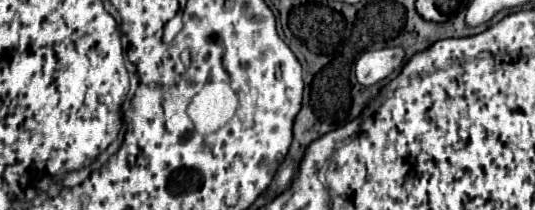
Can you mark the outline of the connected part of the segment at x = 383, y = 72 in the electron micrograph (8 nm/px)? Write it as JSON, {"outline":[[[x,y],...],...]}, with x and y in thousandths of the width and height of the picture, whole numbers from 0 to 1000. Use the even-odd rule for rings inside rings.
{"outline":[[[716,224],[712,233],[688,233],[667,286],[664,343],[667,381],[679,410],[693,410],[716,371],[723,371],[738,324],[753,295],[753,238],[748,224]]]}

